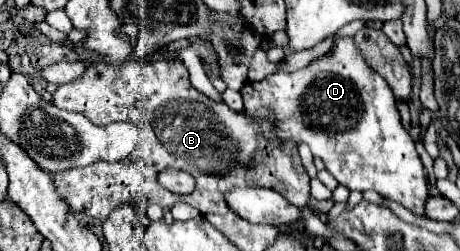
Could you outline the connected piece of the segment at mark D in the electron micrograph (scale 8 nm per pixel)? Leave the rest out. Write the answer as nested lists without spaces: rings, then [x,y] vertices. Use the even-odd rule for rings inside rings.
[[[353,36],[337,38],[327,54],[293,74],[277,72],[261,82],[247,82],[241,96],[245,112],[259,124],[265,138],[307,144],[339,184],[359,192],[375,190],[423,214],[429,190],[415,142],[401,126],[389,84],[365,62]],[[259,110],[267,112],[259,116]]]

